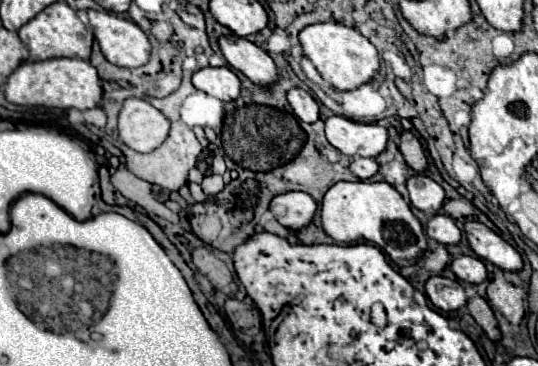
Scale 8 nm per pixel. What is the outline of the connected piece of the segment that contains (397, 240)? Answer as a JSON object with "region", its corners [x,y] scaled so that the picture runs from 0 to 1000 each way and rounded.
{"region":[[[625,497],[599,546],[599,623],[621,661],[684,656],[740,727],[773,716],[792,683],[792,645],[777,596],[721,497]]]}

